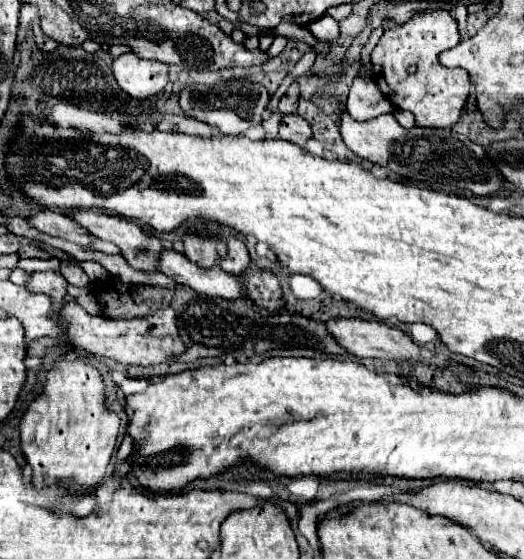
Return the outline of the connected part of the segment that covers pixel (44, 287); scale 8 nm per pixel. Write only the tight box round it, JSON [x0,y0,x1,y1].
[26,271,68,313]

